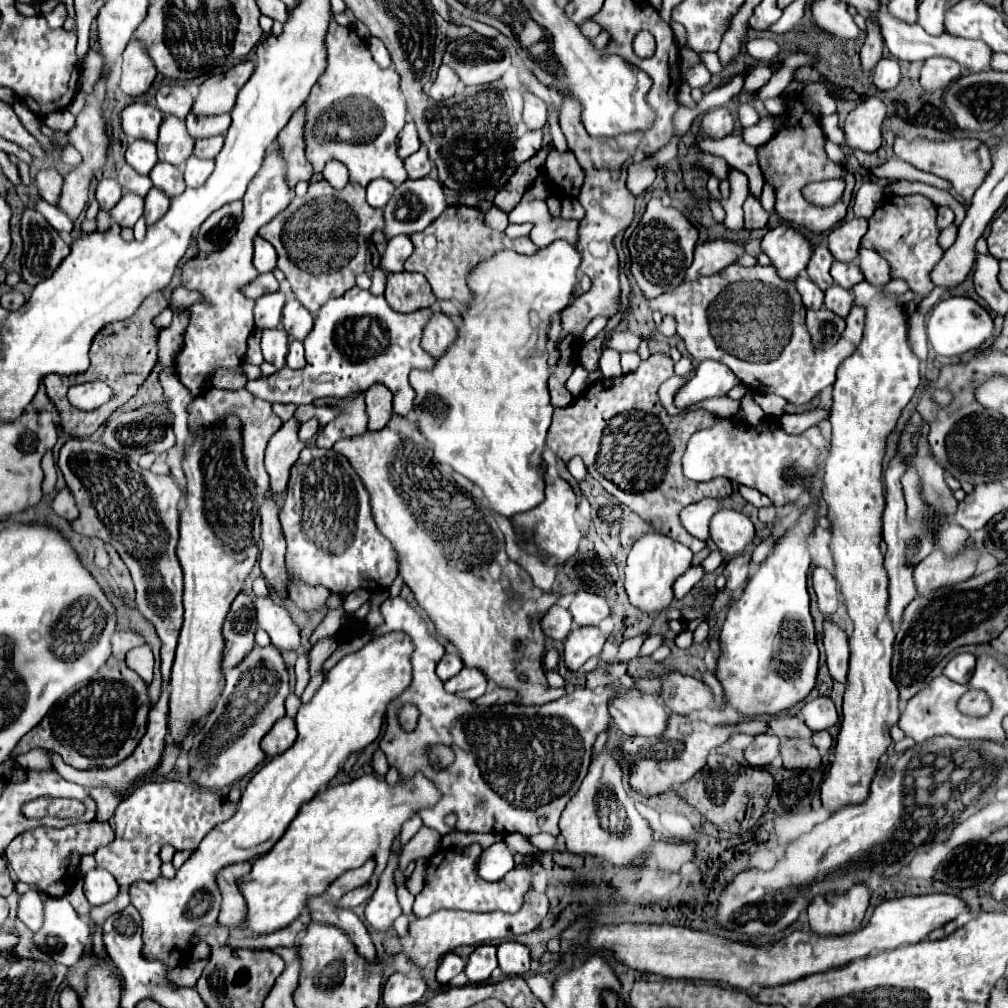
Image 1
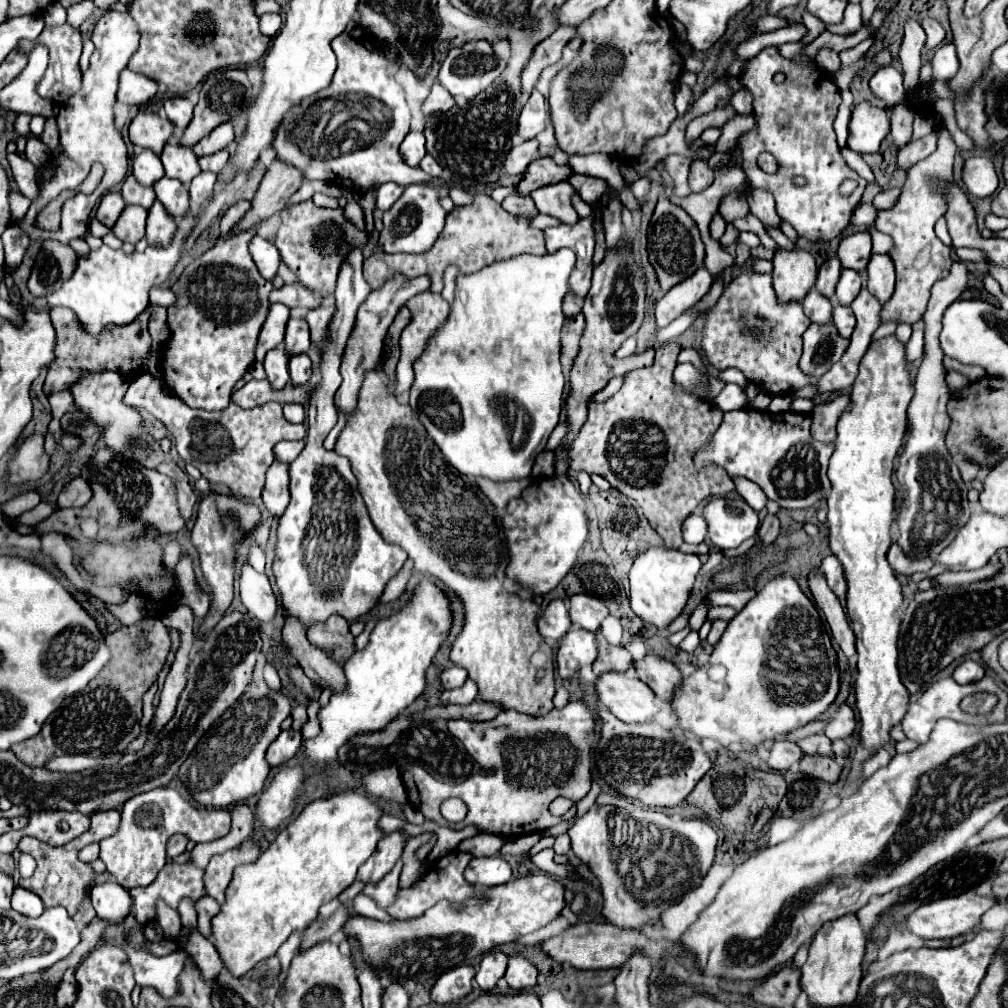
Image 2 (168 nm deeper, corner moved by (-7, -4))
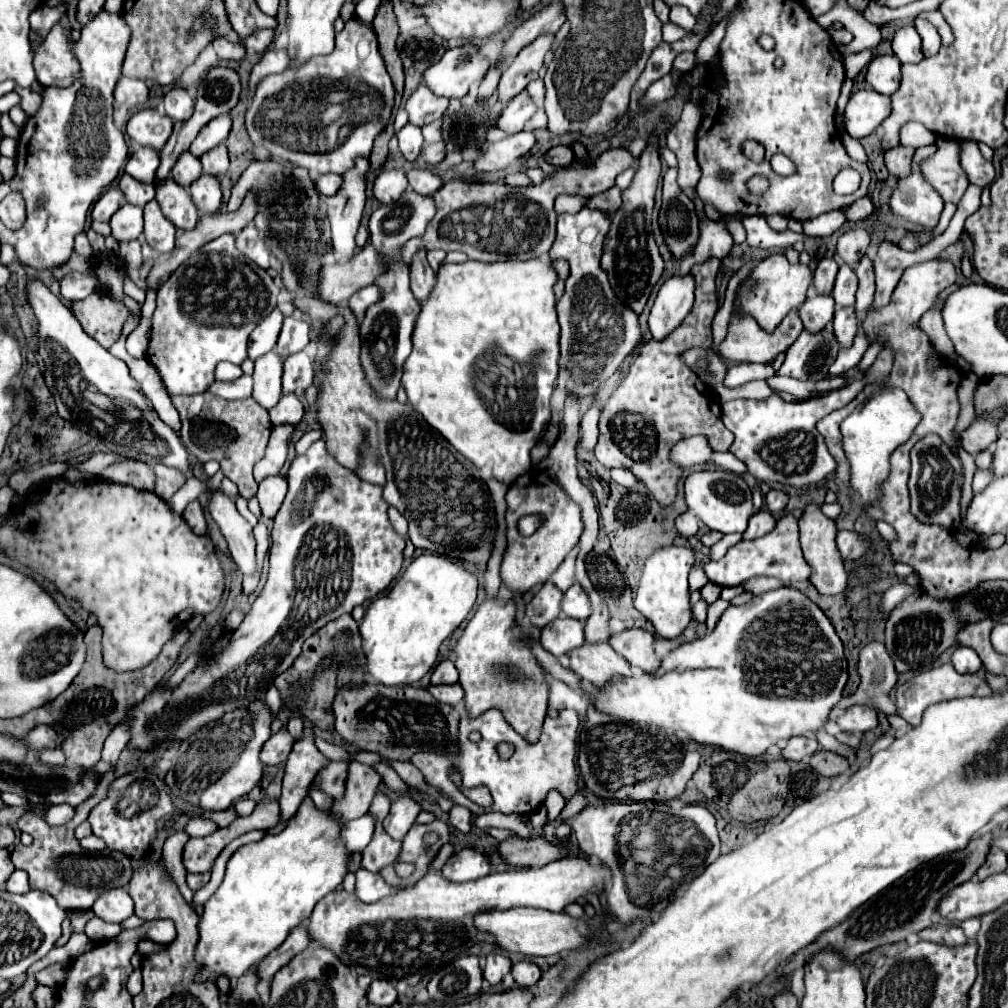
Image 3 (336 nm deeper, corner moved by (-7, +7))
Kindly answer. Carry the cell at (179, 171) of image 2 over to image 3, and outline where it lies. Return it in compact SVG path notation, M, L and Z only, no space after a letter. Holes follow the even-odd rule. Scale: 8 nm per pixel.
M182 153L182 157L178 159L178 163L174 165L172 169L172 179L178 183L178 185L184 185L184 187L190 187L198 177L202 175L202 165L200 161L192 155L192 153Z

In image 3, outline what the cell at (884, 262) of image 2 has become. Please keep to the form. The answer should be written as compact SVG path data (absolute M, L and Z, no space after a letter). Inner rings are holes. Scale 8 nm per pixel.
M936 239L926 245L920 247L918 251L904 251L898 249L896 245L890 243L882 243L876 259L874 259L874 269L876 269L876 295L874 295L874 303L872 309L884 307L890 301L890 295L894 291L894 287L898 285L904 269L916 265L916 263L924 263L930 259L936 259L944 249L938 249Z

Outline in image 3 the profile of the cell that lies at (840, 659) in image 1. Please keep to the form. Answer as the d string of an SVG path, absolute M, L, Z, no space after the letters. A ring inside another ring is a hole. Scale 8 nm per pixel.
M808 505L800 517L800 543L802 543L802 551L804 551L804 559L810 563L812 567L812 577L810 583L822 593L822 595L840 595L846 589L846 569L844 569L844 561L840 557L840 551L836 547L836 521L826 517L818 505Z

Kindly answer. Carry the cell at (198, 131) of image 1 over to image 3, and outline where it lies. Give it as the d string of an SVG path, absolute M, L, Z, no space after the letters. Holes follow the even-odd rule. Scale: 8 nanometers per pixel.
M220 115L220 117L214 117L208 125L204 125L204 129L198 133L198 137L194 139L194 143L190 145L190 153L194 157L200 157L204 155L206 151L214 149L216 145L224 143L228 133L230 133L230 117L228 115Z

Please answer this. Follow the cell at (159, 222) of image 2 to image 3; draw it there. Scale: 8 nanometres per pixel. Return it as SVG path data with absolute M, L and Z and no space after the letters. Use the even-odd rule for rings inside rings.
M152 199L144 207L144 235L146 243L158 253L168 253L174 249L176 227L162 215L160 205Z

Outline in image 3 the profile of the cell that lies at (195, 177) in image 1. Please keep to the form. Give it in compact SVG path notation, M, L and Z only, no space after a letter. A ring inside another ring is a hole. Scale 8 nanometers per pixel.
M202 173L200 179L196 179L190 185L190 195L192 201L196 205L196 209L202 215L212 215L220 209L222 205L222 191L220 191L220 183L216 177L210 177L206 173Z

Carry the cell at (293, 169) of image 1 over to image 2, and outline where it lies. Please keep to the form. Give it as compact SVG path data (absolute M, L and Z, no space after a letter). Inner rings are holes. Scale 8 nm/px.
M274 160L268 166L266 176L262 178L262 184L252 200L252 208L242 218L240 228L246 230L252 224L280 212L286 206L288 198L302 186L302 182L304 182L304 174L298 168L292 168L282 160Z

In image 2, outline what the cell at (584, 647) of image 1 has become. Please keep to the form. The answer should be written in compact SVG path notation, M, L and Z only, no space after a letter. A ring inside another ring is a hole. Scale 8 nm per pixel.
M570 630L560 642L556 654L558 674L562 678L572 678L580 670L580 666L592 664L596 656L596 634L588 630Z

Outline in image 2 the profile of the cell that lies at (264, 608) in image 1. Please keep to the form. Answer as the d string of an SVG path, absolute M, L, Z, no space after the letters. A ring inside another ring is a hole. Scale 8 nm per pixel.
M252 566L242 568L240 598L248 612L262 622L272 622L280 614L278 600L272 592L266 574L258 574Z

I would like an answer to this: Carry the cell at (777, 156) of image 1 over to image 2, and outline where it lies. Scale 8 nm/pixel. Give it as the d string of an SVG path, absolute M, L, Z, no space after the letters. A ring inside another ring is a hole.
M770 46L770 48L764 48L756 58L746 60L746 68L744 68L744 74L740 78L742 78L744 88L748 88L754 94L752 106L754 106L754 116L756 116L756 128L750 130L748 134L744 134L738 142L738 146L742 148L744 172L748 176L750 188L764 188L764 190L772 192L772 196L776 200L778 216L782 220L790 222L794 226L794 230L798 232L798 236L812 240L812 242L818 242L818 240L828 242L828 240L840 236L842 230L850 224L850 216L852 216L854 208L860 204L862 192L866 188L866 180L862 180L854 170L850 170L846 166L844 158L840 156L840 148L836 144L836 134L834 134L832 124L836 118L836 108L840 104L840 92L838 92L838 86L834 84L832 76L814 64L810 64L810 66L792 64L790 60L782 58L774 46ZM774 72L784 72L786 82L774 84L774 80L772 80ZM762 152L770 152L778 158L778 164L780 164L778 174L770 176L758 168L756 158ZM794 176L804 176L808 180L808 184L804 188L794 188L792 186ZM846 178L858 180L858 188L850 196L840 194L840 184Z

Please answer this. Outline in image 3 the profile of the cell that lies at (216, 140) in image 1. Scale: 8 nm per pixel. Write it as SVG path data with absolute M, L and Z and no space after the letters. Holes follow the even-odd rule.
M222 143L216 149L204 153L204 157L200 157L200 161L202 161L204 173L220 177L228 169L228 151L226 151L226 145Z

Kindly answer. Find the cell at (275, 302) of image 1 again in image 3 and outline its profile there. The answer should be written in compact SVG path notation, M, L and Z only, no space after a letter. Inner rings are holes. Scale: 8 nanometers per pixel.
M274 309L252 331L252 337L250 337L250 343L248 343L248 357L252 361L256 361L258 357L262 357L262 355L266 355L268 351L274 349L276 339L278 339L278 333L280 333L280 327L282 327L282 313L278 309Z

